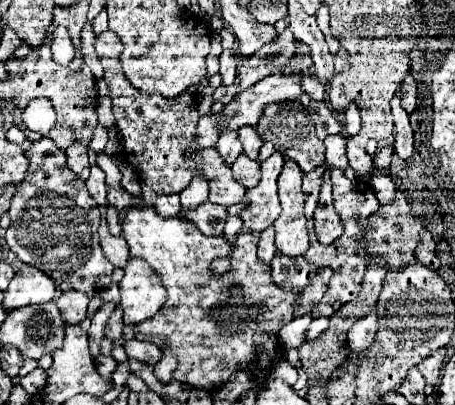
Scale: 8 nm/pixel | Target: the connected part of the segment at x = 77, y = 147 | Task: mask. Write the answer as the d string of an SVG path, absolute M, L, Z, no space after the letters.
M75 142L71 144L65 154L67 154L67 164L71 166L71 170L75 170L75 174L81 178L81 180L87 180L87 174L89 174L89 162L87 162L87 146L83 142Z

